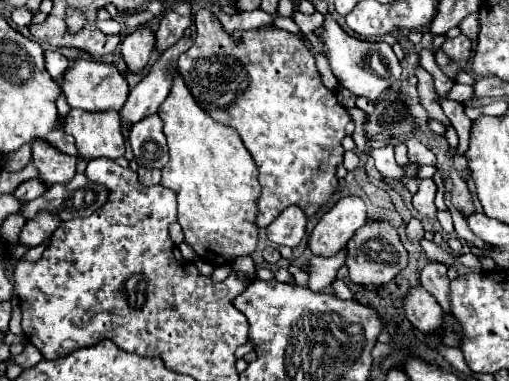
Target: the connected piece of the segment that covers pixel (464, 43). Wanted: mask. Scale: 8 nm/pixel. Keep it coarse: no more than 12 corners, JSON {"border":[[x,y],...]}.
{"border":[[465,35],[447,39],[441,51],[449,65],[441,71],[455,81],[469,71],[471,41]]}

